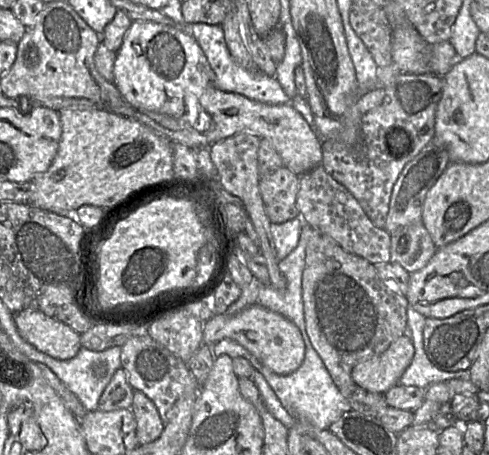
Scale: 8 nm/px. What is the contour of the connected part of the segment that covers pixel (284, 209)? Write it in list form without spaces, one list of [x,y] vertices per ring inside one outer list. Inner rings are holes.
[[[283,166],[260,178],[259,189],[271,223],[280,224],[296,218],[300,177]]]

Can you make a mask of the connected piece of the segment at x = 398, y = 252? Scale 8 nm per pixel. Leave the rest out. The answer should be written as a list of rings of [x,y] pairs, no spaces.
[[[422,221],[397,228],[390,238],[389,262],[401,265],[409,273],[426,266],[437,250]]]

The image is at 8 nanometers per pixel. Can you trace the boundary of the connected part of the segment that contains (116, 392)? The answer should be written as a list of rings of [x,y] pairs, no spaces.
[[[119,368],[101,394],[98,401],[98,410],[130,409],[133,401],[133,391],[127,382],[127,373],[124,369]]]

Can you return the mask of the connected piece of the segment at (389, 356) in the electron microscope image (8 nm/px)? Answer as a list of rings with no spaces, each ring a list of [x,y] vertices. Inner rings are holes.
[[[402,335],[381,354],[357,364],[352,370],[352,379],[369,392],[384,394],[399,383],[413,356],[411,339]]]

